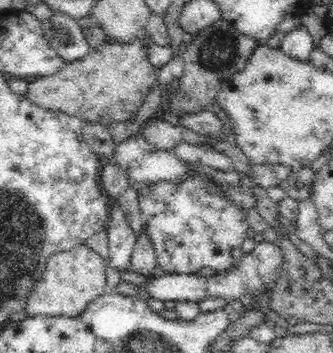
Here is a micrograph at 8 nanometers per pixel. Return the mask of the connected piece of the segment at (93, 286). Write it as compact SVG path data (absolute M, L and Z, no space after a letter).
M86 245L73 251L57 252L52 255L47 267L30 289L25 304L28 316L79 316L89 303L107 292L106 271L108 262Z

